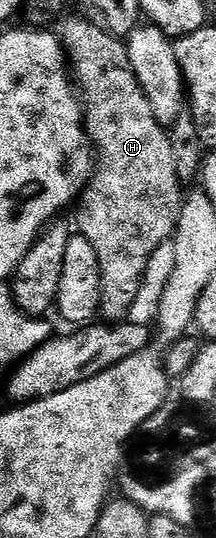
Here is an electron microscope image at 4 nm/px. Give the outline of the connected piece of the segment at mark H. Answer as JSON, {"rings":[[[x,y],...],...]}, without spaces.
{"rings":[[[73,22],[63,33],[67,62],[83,95],[85,130],[89,133],[89,140],[99,159],[93,179],[76,207],[76,229],[84,238],[91,240],[91,248],[95,248],[95,256],[99,256],[100,317],[106,323],[120,324],[128,319],[131,304],[135,304],[135,296],[139,296],[139,288],[147,272],[147,260],[151,260],[155,248],[170,241],[177,231],[177,221],[183,205],[183,185],[176,172],[175,152],[172,151],[170,135],[166,127],[155,120],[155,112],[151,112],[151,104],[135,72],[129,67],[126,43],[120,37],[110,34],[104,25],[94,22]]]}

